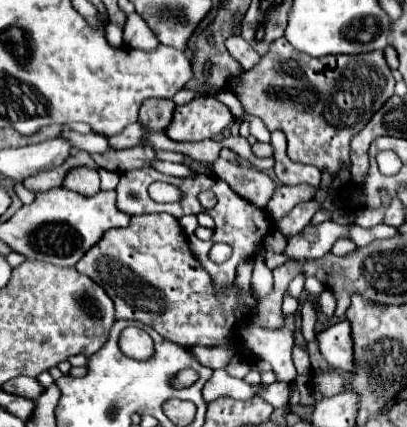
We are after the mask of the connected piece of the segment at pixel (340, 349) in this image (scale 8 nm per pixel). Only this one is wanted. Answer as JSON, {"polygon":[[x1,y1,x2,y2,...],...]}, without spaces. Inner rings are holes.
{"polygon":[[342,320,318,334,320,352,332,368,350,374,354,370,354,340,350,336,350,322]]}

